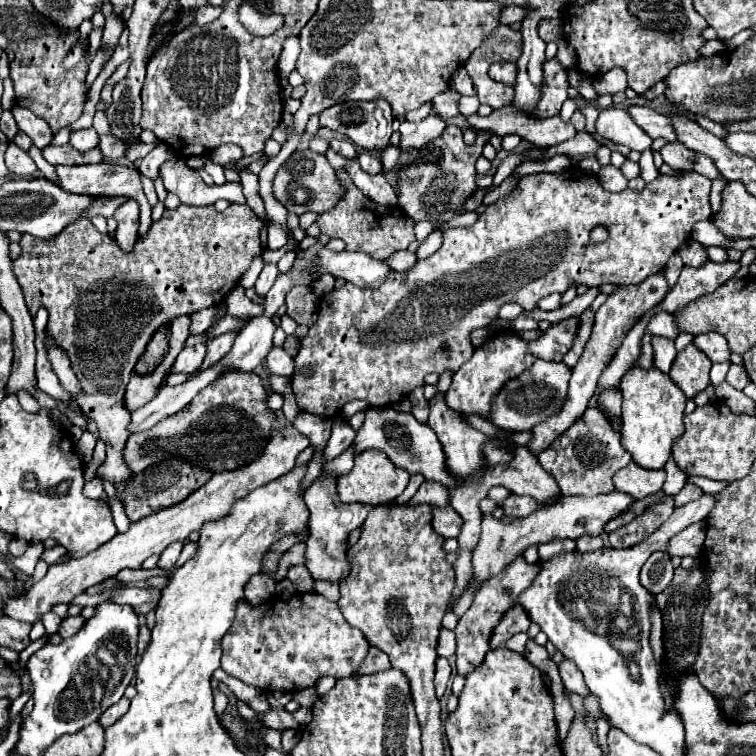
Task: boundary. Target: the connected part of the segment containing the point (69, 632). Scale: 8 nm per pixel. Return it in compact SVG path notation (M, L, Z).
M69 616L67 620L63 620L63 624L61 624L61 628L59 628L59 634L61 634L63 638L71 638L71 636L75 636L75 634L81 630L83 622L85 622L83 616Z

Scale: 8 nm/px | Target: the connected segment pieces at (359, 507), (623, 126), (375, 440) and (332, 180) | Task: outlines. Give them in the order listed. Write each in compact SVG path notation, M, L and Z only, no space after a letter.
M323 474L305 490L303 500L311 512L309 516L309 536L307 536L307 550L305 550L306 567L313 580L327 580L327 582L341 582L347 577L350 571L350 564L347 559L349 550L349 534L355 528L361 528L369 509L363 504L343 504L339 502L337 494L337 476Z
M611 106L603 112L599 112L597 118L597 134L613 144L623 144L631 150L643 152L651 148L651 138L641 130L633 118L627 114L625 108L621 106Z
M369 408L365 424L357 432L353 444L355 444L355 454L369 448L377 448L385 452L397 468L403 468L409 474L423 474L425 480L439 482L447 488L455 486L455 478L445 470L445 454L441 450L441 442L437 440L435 432L427 424L419 424L411 414L401 414L395 412L393 408Z
M297 150L277 172L273 180L273 192L277 200L293 214L327 212L335 208L339 194L343 194L343 184L337 178L337 170L331 168L323 154L317 154L313 150Z

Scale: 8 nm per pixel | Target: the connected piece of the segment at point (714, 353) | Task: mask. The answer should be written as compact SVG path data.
M707 332L695 338L695 346L703 350L711 362L727 362L731 356L731 350L727 346L727 340L721 334Z

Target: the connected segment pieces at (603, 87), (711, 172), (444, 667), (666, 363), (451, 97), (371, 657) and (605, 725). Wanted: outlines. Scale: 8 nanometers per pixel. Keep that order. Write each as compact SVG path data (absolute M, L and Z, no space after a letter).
M611 70L603 76L599 76L595 82L593 82L593 88L597 92L597 96L603 96L603 94L617 94L617 92L623 92L627 88L627 80L625 80L625 72L623 70Z
M673 142L673 144L665 144L661 150L661 156L665 160L665 164L669 164L671 168L677 170L695 170L711 180L721 178L719 170L713 166L711 158L707 158L705 154L699 154L695 150L685 148L681 142Z
M437 658L437 672L435 672L435 688L437 688L437 698L443 696L447 682L449 682L449 674L451 674L451 666L447 662L447 658Z
M653 338L653 350L655 350L655 368L659 368L661 372L669 374L669 368L673 364L675 356L677 356L673 340Z
M451 88L439 96L433 98L433 110L435 114L439 114L439 118L447 120L447 118L453 118L459 114L459 108L457 108L457 100L459 100L459 94Z
M369 648L369 654L363 662L363 666L359 668L359 676L365 676L365 674L373 674L373 672L379 672L379 670L387 670L391 664L389 664L389 658L385 652L381 652L379 648Z
M599 718L597 720L597 724L595 724L595 730L597 730L597 742L599 742L599 746L603 748L603 752L607 754L607 742L605 742L605 738L607 738L607 732L609 732L609 722L607 722L607 718Z

